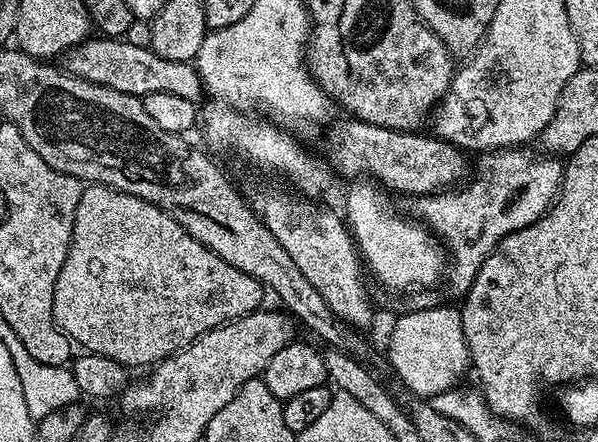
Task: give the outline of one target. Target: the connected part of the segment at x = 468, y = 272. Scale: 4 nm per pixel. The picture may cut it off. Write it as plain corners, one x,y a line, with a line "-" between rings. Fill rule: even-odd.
529,148
478,153
475,173
468,181
436,194
420,195
414,201
412,213
432,230
451,259
443,287
456,300
464,299
487,256
507,235
535,224
557,201
565,167
560,157
540,153
532,154

